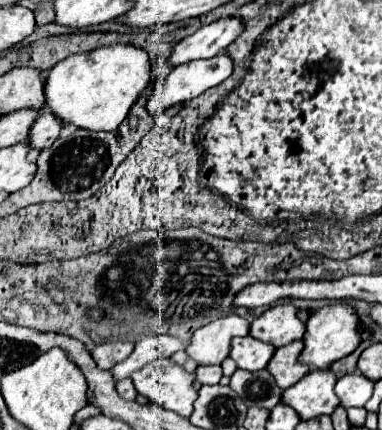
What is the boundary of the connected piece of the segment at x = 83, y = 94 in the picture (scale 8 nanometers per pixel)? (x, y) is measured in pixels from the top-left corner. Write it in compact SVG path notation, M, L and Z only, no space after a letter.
M111 44L99 46L91 52L71 54L61 60L47 74L45 82L45 98L47 106L59 116L55 116L49 108L37 118L31 126L29 144L33 148L49 148L61 134L61 120L65 124L75 124L87 130L115 130L133 104L139 100L141 92L151 82L151 56L149 50L133 46L133 44Z

